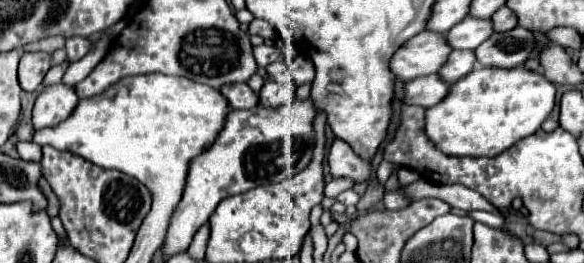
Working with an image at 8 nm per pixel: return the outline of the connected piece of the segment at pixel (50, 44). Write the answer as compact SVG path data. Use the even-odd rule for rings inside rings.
M50 37L50 39L42 39L42 41L38 41L38 43L26 45L24 49L26 49L26 51L44 51L44 53L52 55L54 51L64 49L64 37Z

